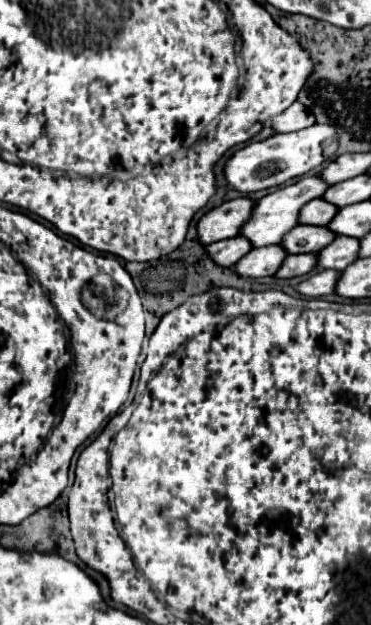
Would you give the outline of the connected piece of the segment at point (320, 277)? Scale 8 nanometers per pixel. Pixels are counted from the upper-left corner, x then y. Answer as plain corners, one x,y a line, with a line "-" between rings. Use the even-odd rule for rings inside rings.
335,269
317,271
309,279
305,279
303,283
299,283
297,285
297,291
301,295
307,295
307,297
323,297
323,295
329,295
329,293
335,291
335,285
339,281
339,275
341,275
341,271
335,271

